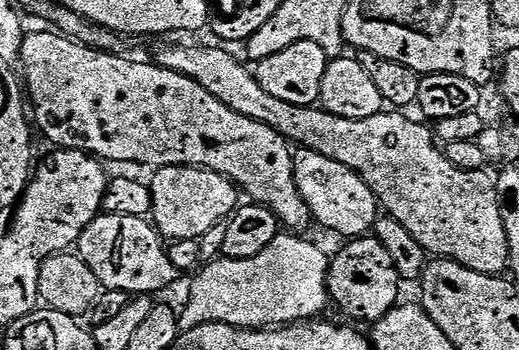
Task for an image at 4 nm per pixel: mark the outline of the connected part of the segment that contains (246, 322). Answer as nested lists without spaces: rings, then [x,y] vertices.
[[[279,235],[267,247],[263,247],[263,251],[259,251],[259,255],[255,255],[251,259],[231,259],[230,257],[221,257],[220,259],[210,260],[205,263],[201,269],[201,274],[193,281],[193,286],[189,289],[189,298],[185,301],[185,306],[180,306],[177,314],[178,330],[194,329],[196,325],[210,325],[212,321],[215,323],[223,323],[224,325],[234,325],[240,329],[267,329],[270,327],[280,327],[282,325],[293,325],[297,321],[307,321],[317,319],[322,316],[321,313],[325,309],[325,305],[330,304],[329,289],[327,280],[329,278],[329,263],[330,258],[325,257],[325,253],[317,245],[312,245],[309,241],[304,241],[301,235]]]

